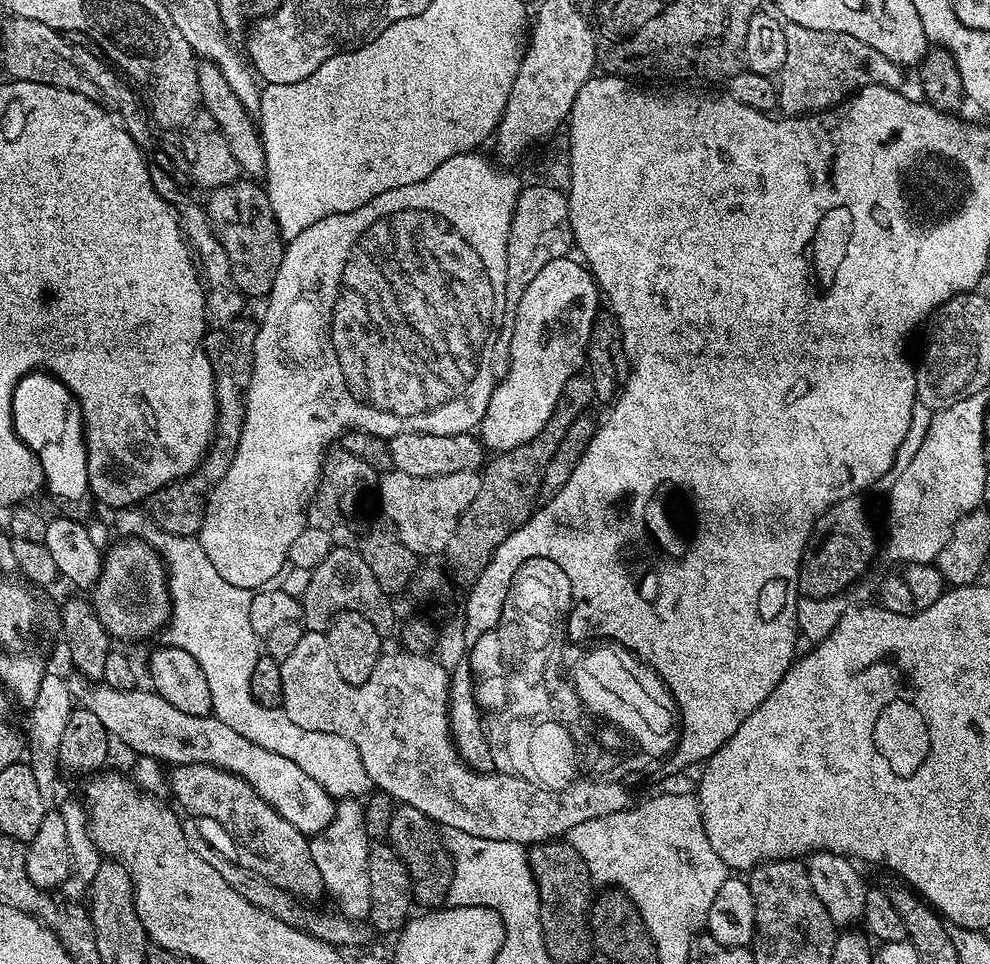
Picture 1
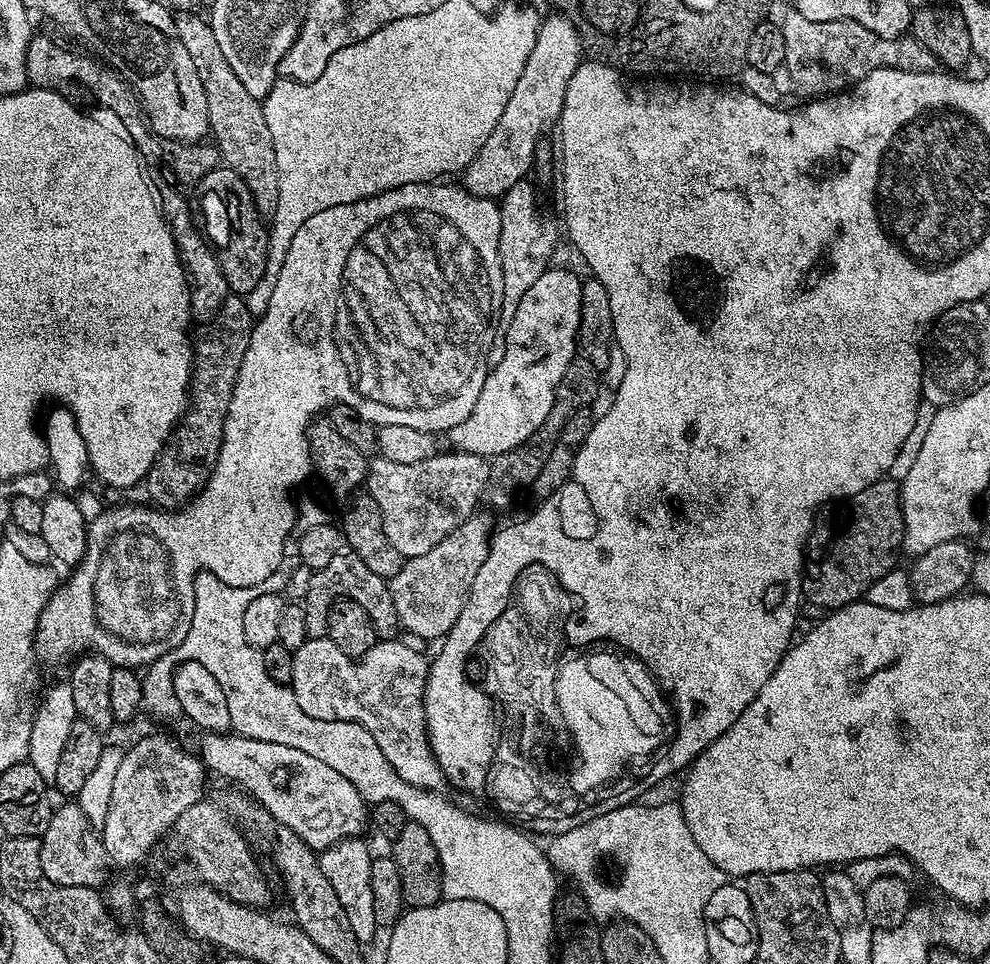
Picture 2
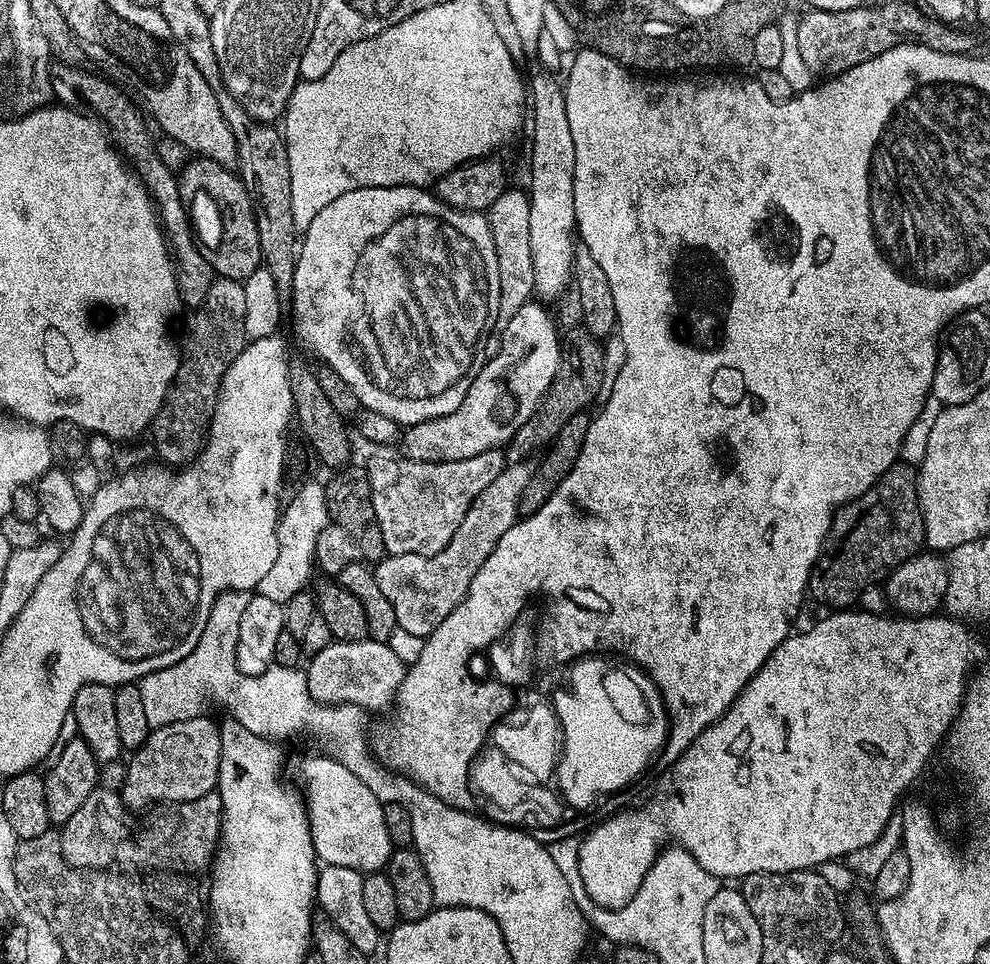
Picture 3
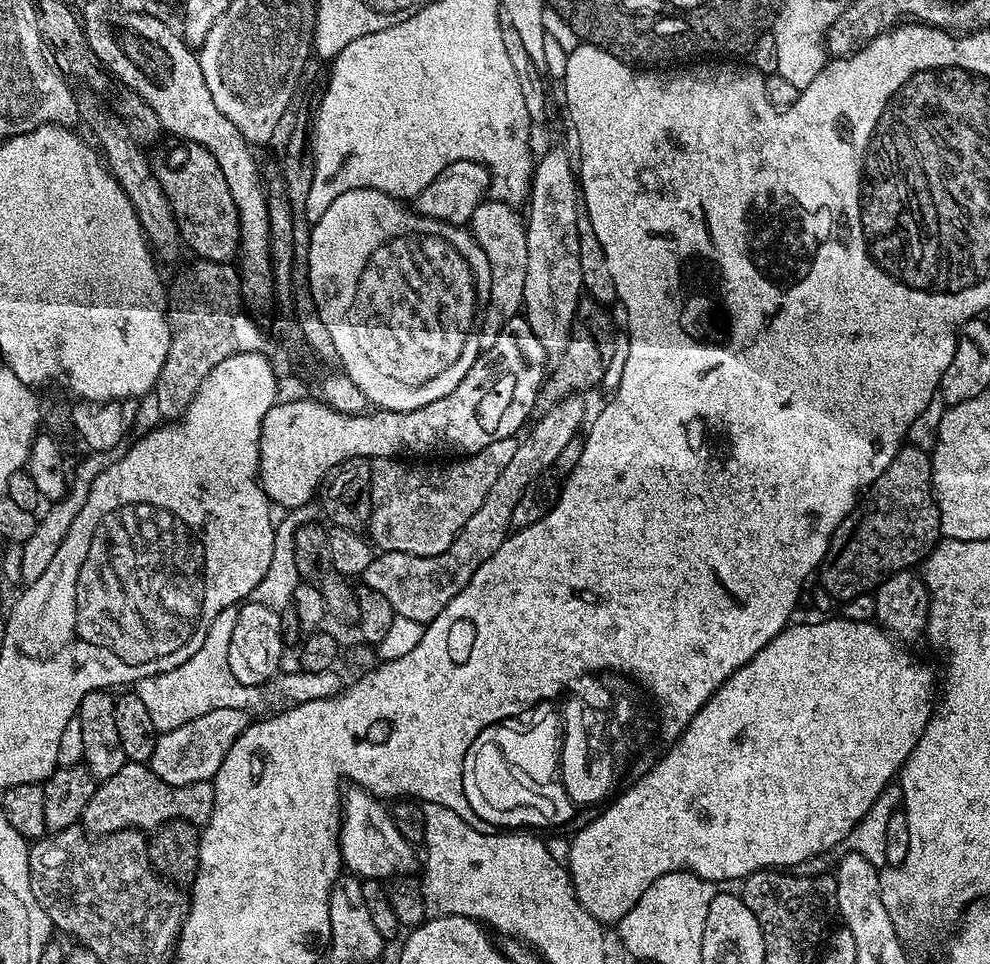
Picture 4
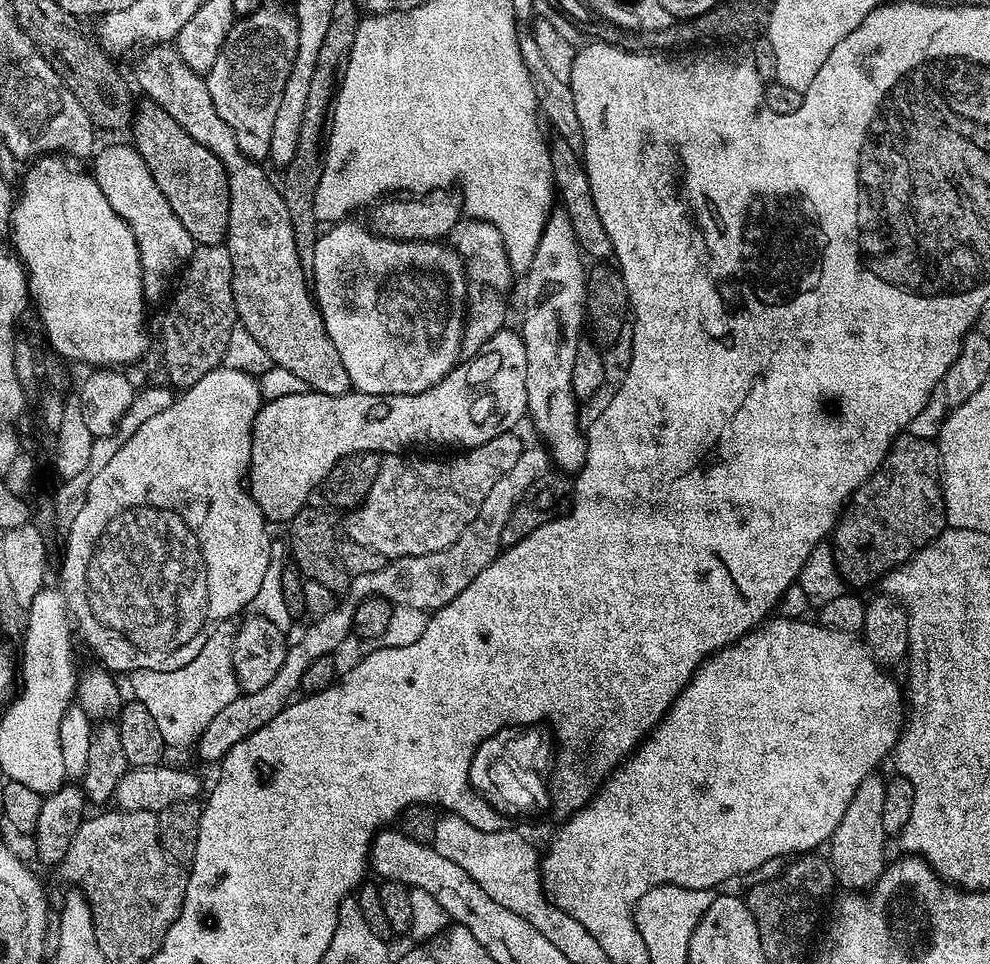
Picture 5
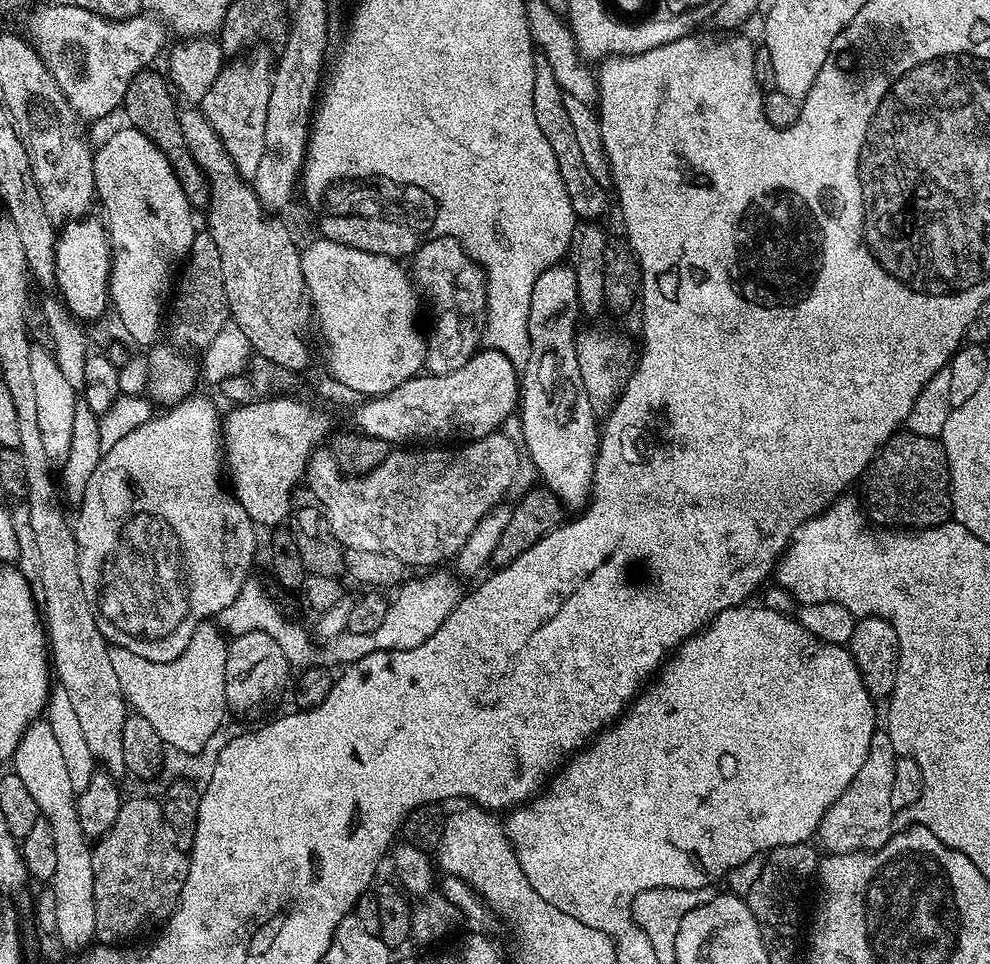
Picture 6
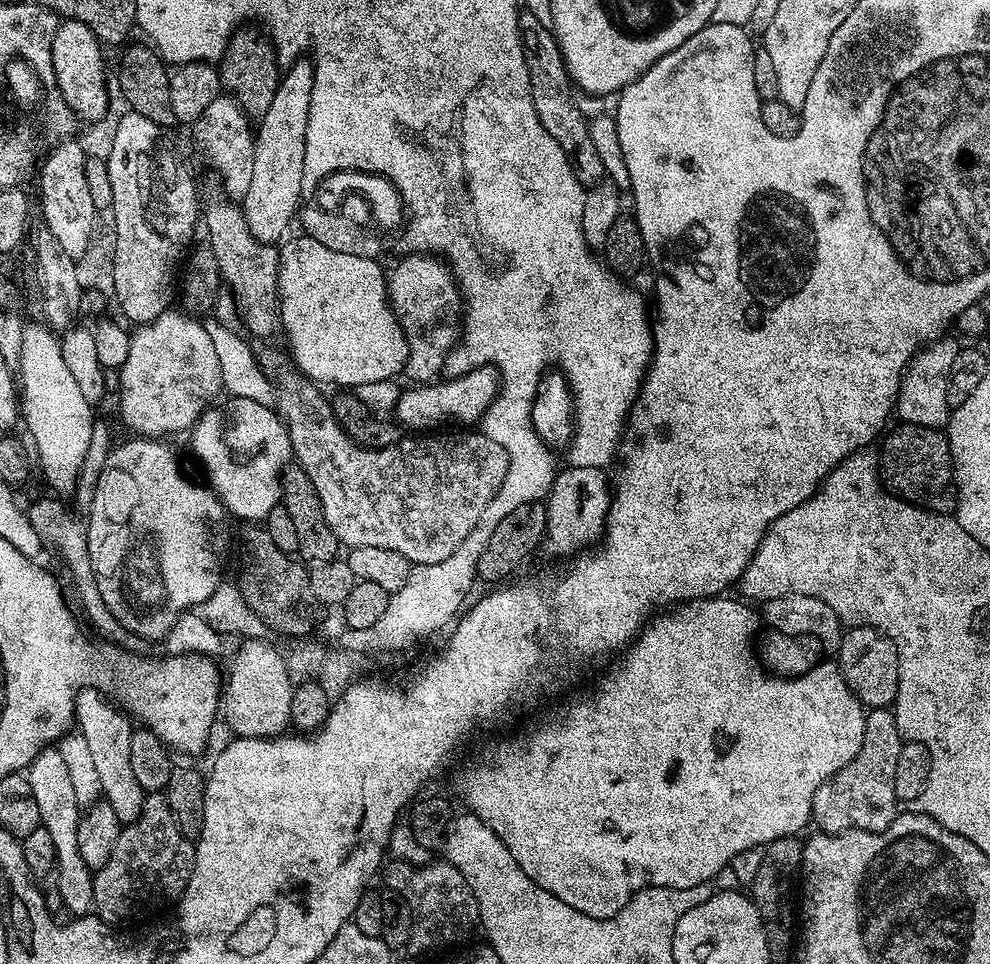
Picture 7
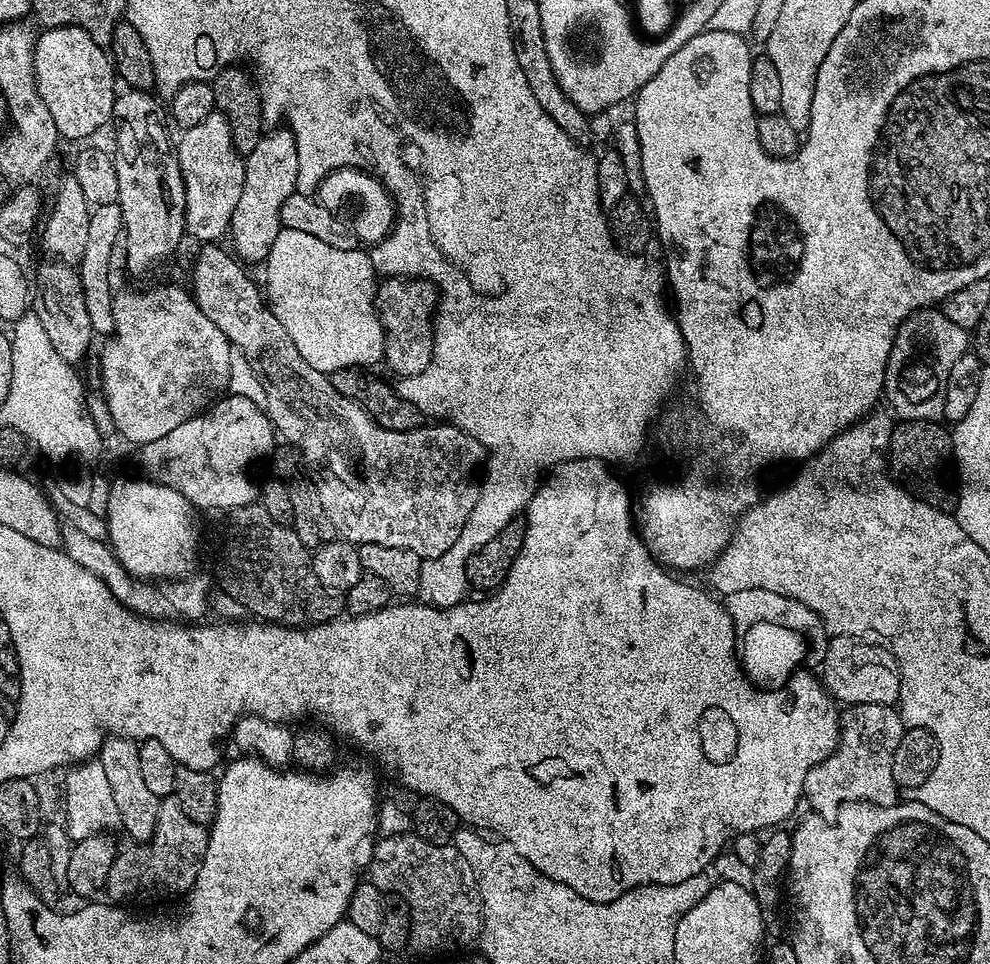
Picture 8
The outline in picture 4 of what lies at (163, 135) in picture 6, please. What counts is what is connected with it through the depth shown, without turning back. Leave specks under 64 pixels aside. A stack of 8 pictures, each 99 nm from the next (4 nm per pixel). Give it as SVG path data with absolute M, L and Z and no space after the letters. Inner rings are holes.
M173 139L168 143L172 144L161 143L150 159L154 178L158 178L162 190L166 190L166 198L176 212L177 220L183 222L180 225L183 243L187 247L189 244L201 260L223 264L235 261L240 250L240 215L238 206L234 206L230 186L226 186L222 166L218 166L214 154L198 142Z

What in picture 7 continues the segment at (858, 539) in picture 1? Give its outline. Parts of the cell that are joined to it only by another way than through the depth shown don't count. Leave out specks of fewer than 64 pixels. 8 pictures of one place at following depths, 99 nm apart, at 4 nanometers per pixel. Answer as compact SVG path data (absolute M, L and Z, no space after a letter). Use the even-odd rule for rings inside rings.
M903 422L897 425L892 433L889 431L883 437L884 445L878 448L878 472L883 483L901 500L915 504L917 508L927 508L937 514L951 513L956 507L957 499L952 451L947 435L943 431L926 426Z

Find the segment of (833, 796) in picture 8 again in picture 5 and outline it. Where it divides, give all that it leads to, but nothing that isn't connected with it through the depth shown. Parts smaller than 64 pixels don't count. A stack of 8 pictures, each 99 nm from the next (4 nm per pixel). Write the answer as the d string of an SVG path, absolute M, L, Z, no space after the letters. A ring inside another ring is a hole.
M873 774L865 778L862 786L850 798L850 806L846 806L846 814L842 814L842 822L834 830L830 841L832 856L830 863L836 873L837 881L848 890L867 890L875 884L886 867L884 860L884 841L886 835L882 826L882 812L885 805L885 777Z

